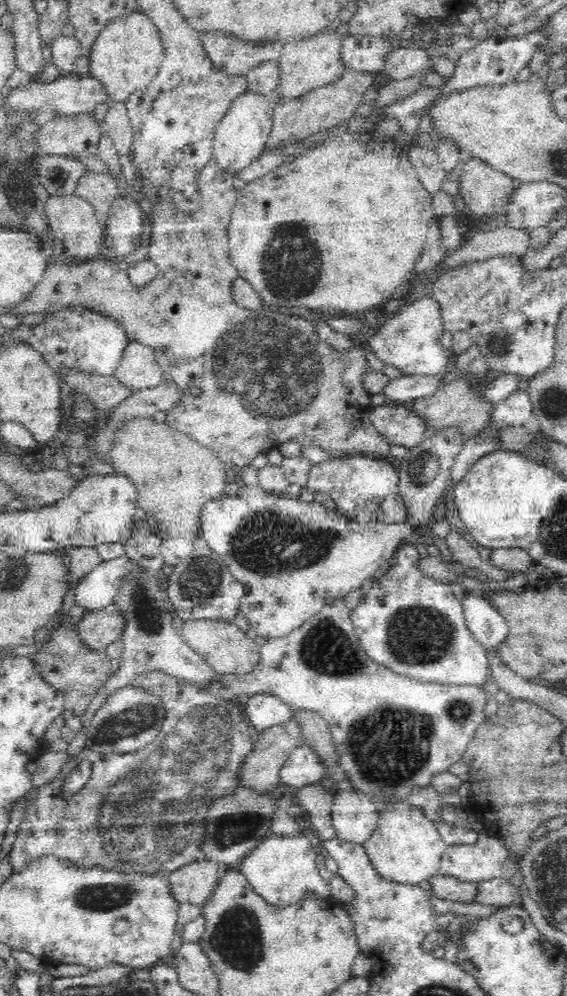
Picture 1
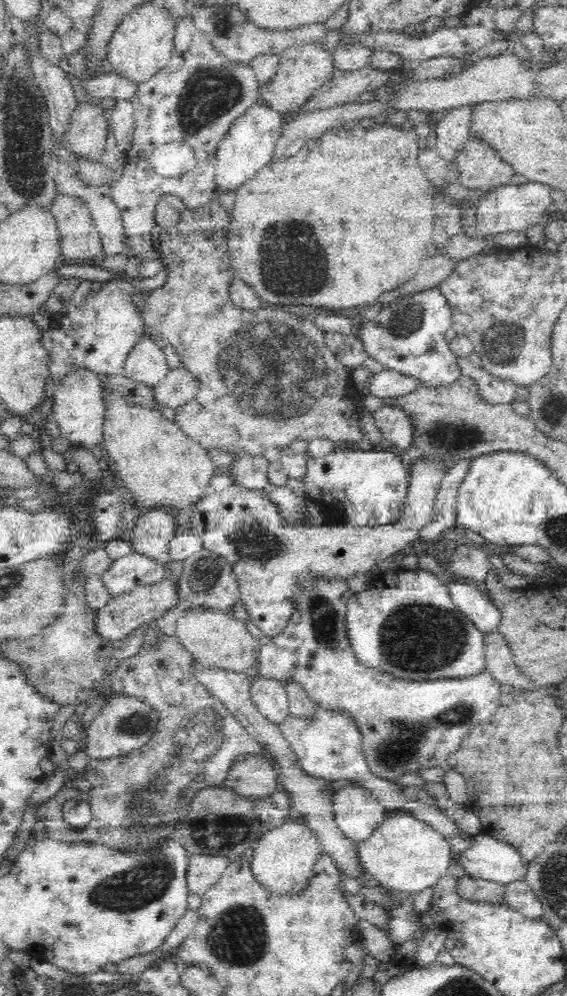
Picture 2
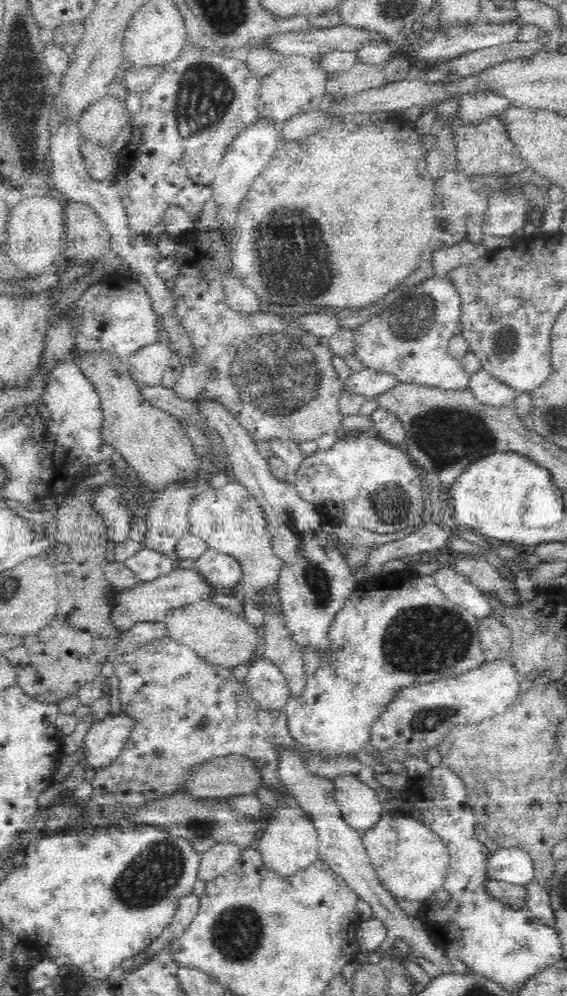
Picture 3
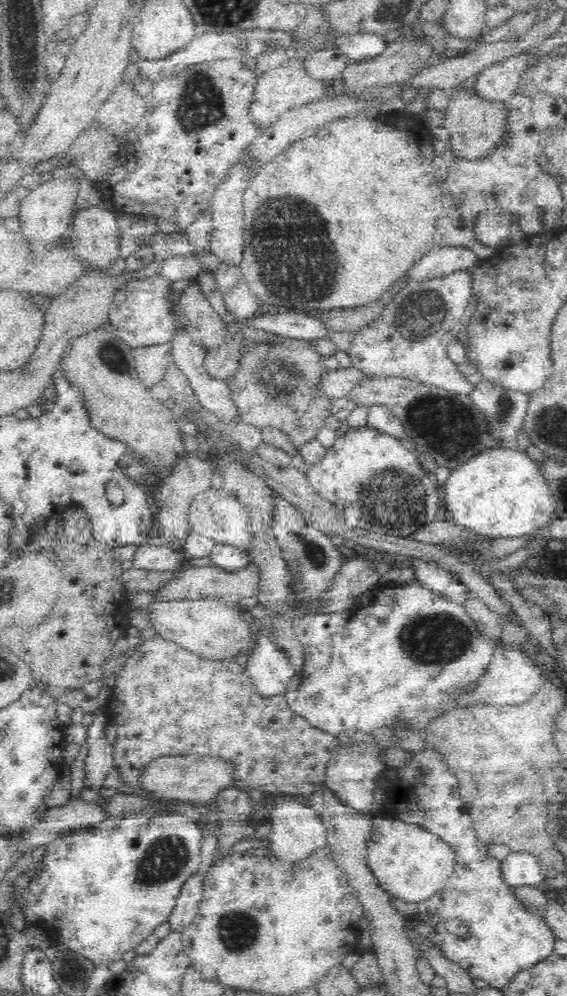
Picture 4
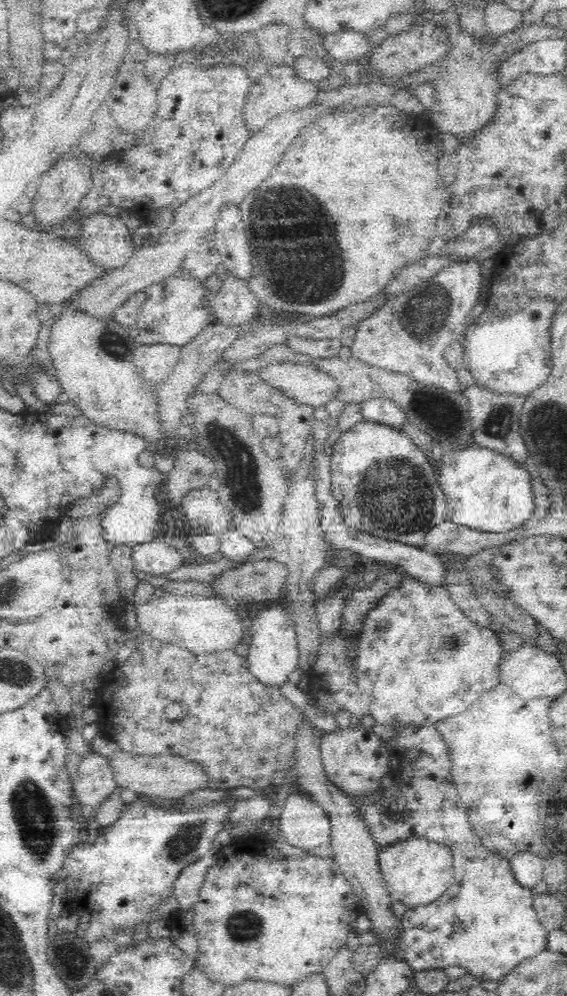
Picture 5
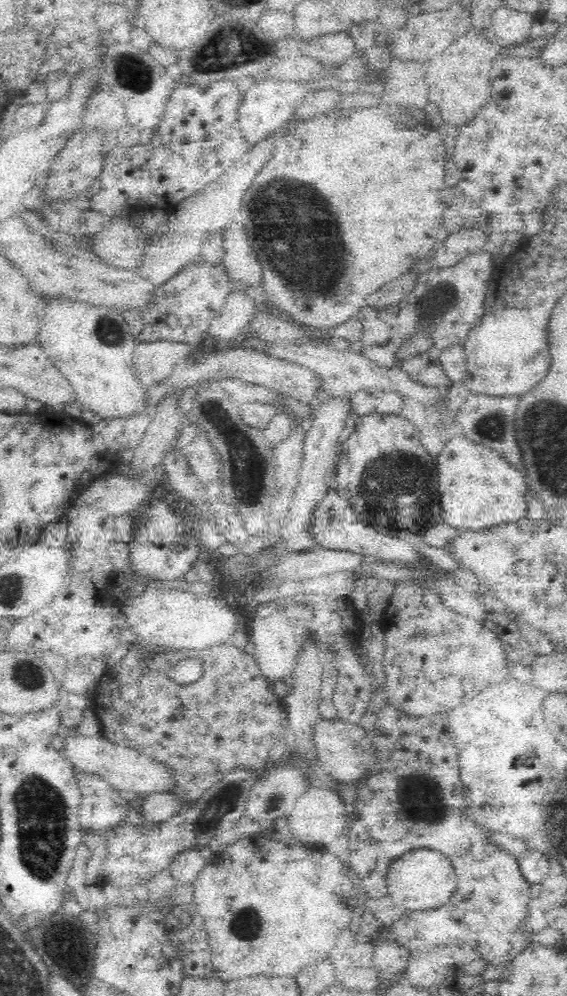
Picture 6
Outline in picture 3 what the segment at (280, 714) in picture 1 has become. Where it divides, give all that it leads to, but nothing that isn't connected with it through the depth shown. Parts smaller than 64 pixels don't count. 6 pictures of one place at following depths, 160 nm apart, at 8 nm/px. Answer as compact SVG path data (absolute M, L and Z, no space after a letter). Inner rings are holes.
M266 656L250 663L245 680L254 701L264 709L282 709L290 697L284 673Z

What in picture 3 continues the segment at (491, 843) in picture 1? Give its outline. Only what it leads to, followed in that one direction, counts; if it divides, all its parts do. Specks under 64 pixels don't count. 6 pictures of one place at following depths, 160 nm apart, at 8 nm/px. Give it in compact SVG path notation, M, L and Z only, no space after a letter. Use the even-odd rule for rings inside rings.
M500 847L488 858L490 878L517 885L534 881L536 869L531 855L519 848Z

